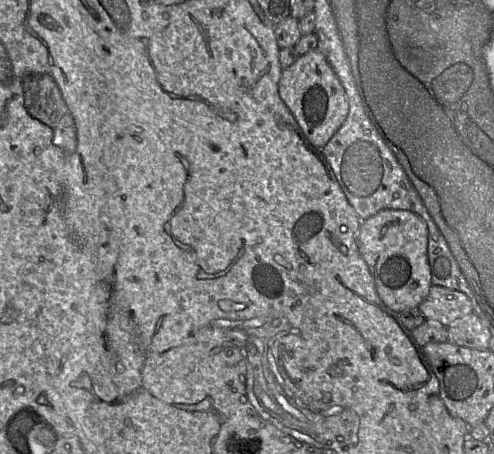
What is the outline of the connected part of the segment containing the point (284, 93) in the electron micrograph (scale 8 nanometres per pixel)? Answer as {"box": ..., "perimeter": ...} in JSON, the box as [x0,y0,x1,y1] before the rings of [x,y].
{"box":[277,48,349,150],"perimeter":[[[316,48],[282,69],[277,89],[281,101],[297,121],[306,139],[313,147],[322,150],[343,124],[349,111],[345,90],[323,53]]]}

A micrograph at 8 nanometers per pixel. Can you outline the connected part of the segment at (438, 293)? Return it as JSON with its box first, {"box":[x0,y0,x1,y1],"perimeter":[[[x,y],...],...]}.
{"box":[418,285,473,327],"perimeter":[[[432,285],[427,297],[418,306],[426,321],[445,327],[473,313],[471,300],[462,291]]]}

